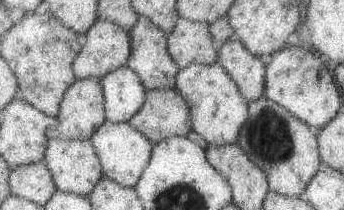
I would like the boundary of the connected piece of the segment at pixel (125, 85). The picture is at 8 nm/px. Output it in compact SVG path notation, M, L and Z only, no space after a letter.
M125 66L102 78L106 98L106 120L130 122L144 107L148 89L133 68Z

